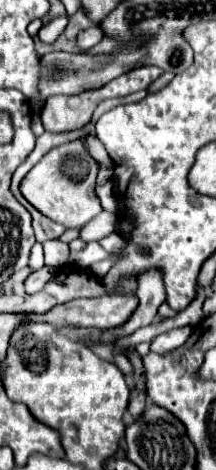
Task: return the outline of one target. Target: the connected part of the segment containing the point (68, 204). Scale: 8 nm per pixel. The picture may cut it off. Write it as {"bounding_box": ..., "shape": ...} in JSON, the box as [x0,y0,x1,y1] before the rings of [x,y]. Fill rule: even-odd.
{"bounding_box":[21,139,103,229],"shape":[[[81,139],[53,147],[49,153],[41,157],[41,161],[23,177],[21,193],[23,197],[45,217],[51,221],[67,227],[67,229],[81,229],[89,223],[95,215],[103,211],[101,201],[95,193],[95,177],[97,177],[97,163],[87,153]]]}

